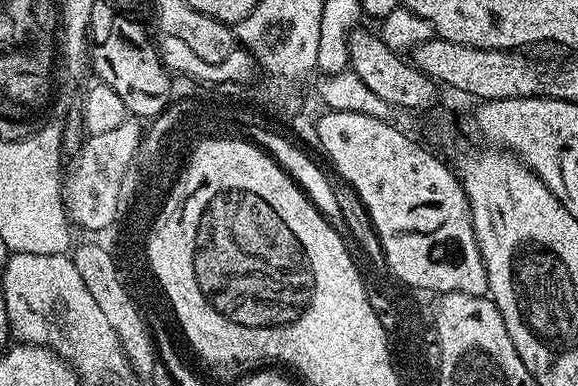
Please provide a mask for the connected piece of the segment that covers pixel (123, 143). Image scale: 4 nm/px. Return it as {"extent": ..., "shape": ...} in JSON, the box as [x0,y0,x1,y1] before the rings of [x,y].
{"extent":[62,118,143,232],"shape":[[[127,118],[116,130],[105,134],[87,135],[81,148],[73,157],[74,165],[69,165],[62,185],[62,198],[66,205],[66,214],[75,225],[98,232],[109,226],[120,216],[122,188],[131,164],[138,155],[138,147],[143,136],[143,125],[137,119]]]}

